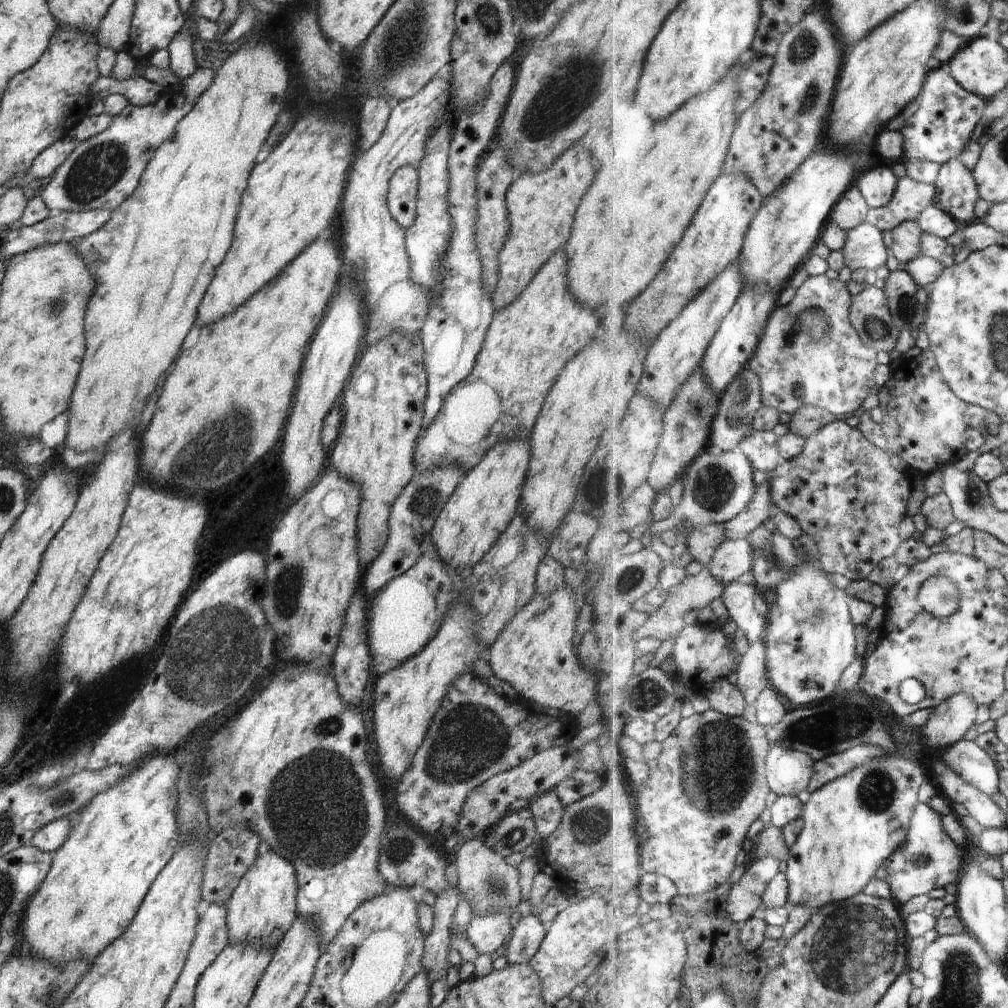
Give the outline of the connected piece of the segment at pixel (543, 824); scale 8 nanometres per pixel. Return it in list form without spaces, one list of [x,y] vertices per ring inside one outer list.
[[[554,790],[529,801],[528,809],[533,814],[537,836],[543,841],[559,827],[565,813],[565,807]]]

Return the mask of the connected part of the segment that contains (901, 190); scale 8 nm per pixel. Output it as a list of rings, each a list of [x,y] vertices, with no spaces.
[[[908,174],[900,179],[893,201],[885,207],[871,207],[867,221],[882,232],[892,232],[905,222],[919,221],[922,213],[937,203],[939,194],[937,186],[919,181]]]

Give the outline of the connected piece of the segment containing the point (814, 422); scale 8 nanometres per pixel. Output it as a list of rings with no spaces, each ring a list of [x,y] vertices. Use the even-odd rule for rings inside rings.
[[[803,406],[792,416],[790,432],[808,439],[813,434],[824,429],[831,422],[838,420],[836,416],[832,412],[828,412],[828,410],[824,410],[824,408]]]

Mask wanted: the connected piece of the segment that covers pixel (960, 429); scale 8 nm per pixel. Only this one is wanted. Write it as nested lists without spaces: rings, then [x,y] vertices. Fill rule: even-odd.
[[[932,350],[916,360],[908,360],[894,374],[892,382],[882,386],[878,396],[884,408],[884,432],[890,440],[890,450],[925,476],[934,470],[944,470],[948,464],[980,450],[986,444],[986,434],[998,436],[1002,430],[1002,418],[998,414],[988,412],[982,406],[972,406],[952,392]]]

